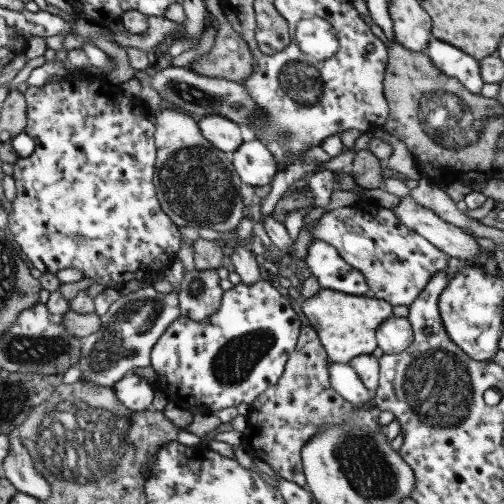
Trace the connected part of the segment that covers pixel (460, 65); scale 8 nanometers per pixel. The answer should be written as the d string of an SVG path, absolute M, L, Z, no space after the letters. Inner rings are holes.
M431 38L423 52L435 68L451 79L457 79L470 93L477 94L483 86L479 63L463 51Z

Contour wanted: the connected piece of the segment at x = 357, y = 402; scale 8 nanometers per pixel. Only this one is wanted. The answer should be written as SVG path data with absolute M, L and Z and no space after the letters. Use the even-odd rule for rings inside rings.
M329 362L329 384L337 394L341 395L343 400L350 403L351 406L369 406L371 399L369 390L366 389L359 380L357 373L349 364L335 364Z

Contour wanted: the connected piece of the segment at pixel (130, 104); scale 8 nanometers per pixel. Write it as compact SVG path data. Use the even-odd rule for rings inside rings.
M65 74L61 79L53 82L49 82L47 84L43 84L43 86L28 86L27 89L23 92L23 98L26 104L26 124L23 132L27 134L28 137L31 137L33 140L33 144L35 148L30 156L27 158L19 158L15 164L13 164L13 180L15 185L15 199L13 203L11 203L11 213L8 214L8 221L6 230L9 234L12 235L13 242L18 244L18 247L24 254L24 258L26 262L31 263L30 266L37 269L42 274L53 274L55 275L58 271L71 268L77 269L81 271L81 277L91 279L92 282L97 282L102 284L105 288L113 288L120 289L120 287L125 284L127 281L135 279L139 281L145 273L151 271L162 271L166 268L168 264L168 260L179 252L179 248L181 248L181 234L177 229L177 225L160 210L160 207L157 203L157 198L155 195L155 190L152 182L152 177L154 174L154 163L155 163L155 146L154 146L154 133L155 133L155 125L153 121L147 118L147 110L143 112L143 108L137 104L137 102L133 102L133 100L127 100L127 98L123 98L123 94L119 92L119 90L115 90L115 86L113 86L113 92L111 92L111 83L107 84L107 82L103 82L103 80L95 80L95 82L87 82L87 80L83 80L83 78L75 78L72 74Z

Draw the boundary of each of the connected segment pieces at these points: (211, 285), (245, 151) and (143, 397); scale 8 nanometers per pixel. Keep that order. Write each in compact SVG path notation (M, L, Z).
M193 270L184 274L177 293L180 316L201 322L217 312L224 292L219 281L216 270Z
M246 138L230 153L234 172L241 183L251 186L270 185L280 166L273 159L272 152L253 138Z
M127 374L111 386L119 402L128 410L144 412L151 410L153 388L145 378Z

